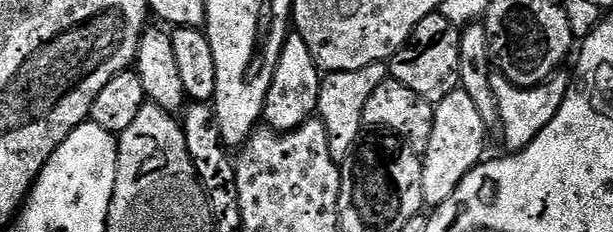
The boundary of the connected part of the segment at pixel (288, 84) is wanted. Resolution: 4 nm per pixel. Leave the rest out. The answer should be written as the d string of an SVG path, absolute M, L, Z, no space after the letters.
M297 31L288 32L287 42L283 44L283 50L277 59L277 67L273 71L273 83L269 87L269 95L265 99L262 120L266 128L275 129L279 133L291 133L305 122L312 120L319 107L320 84L321 70L316 65L313 55L309 55L305 39L301 39Z

